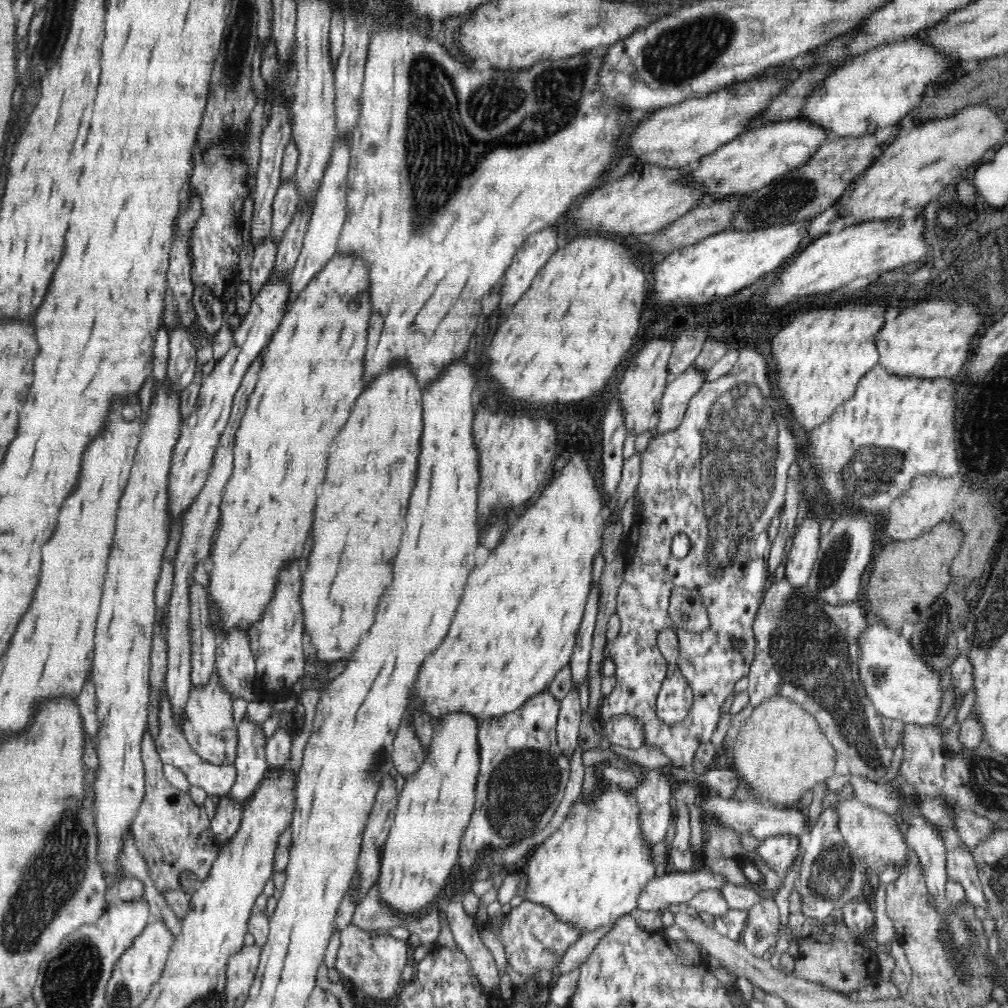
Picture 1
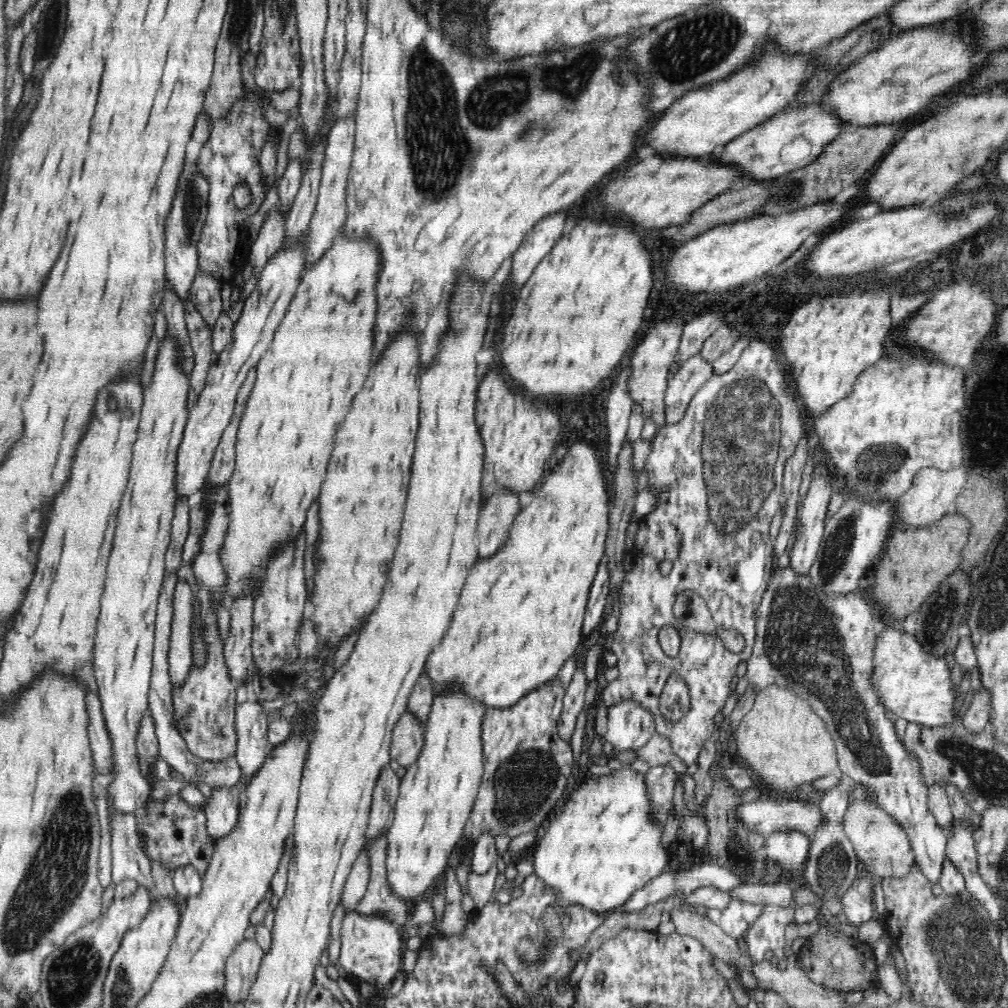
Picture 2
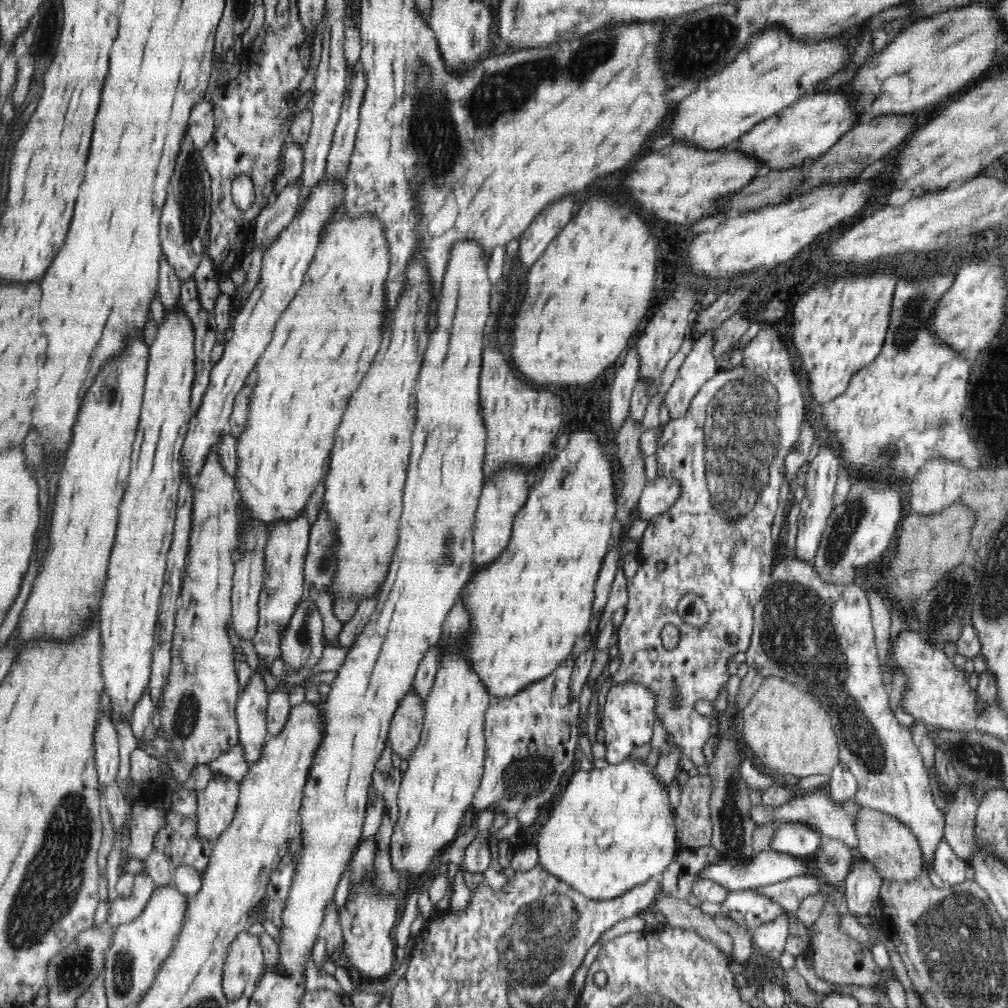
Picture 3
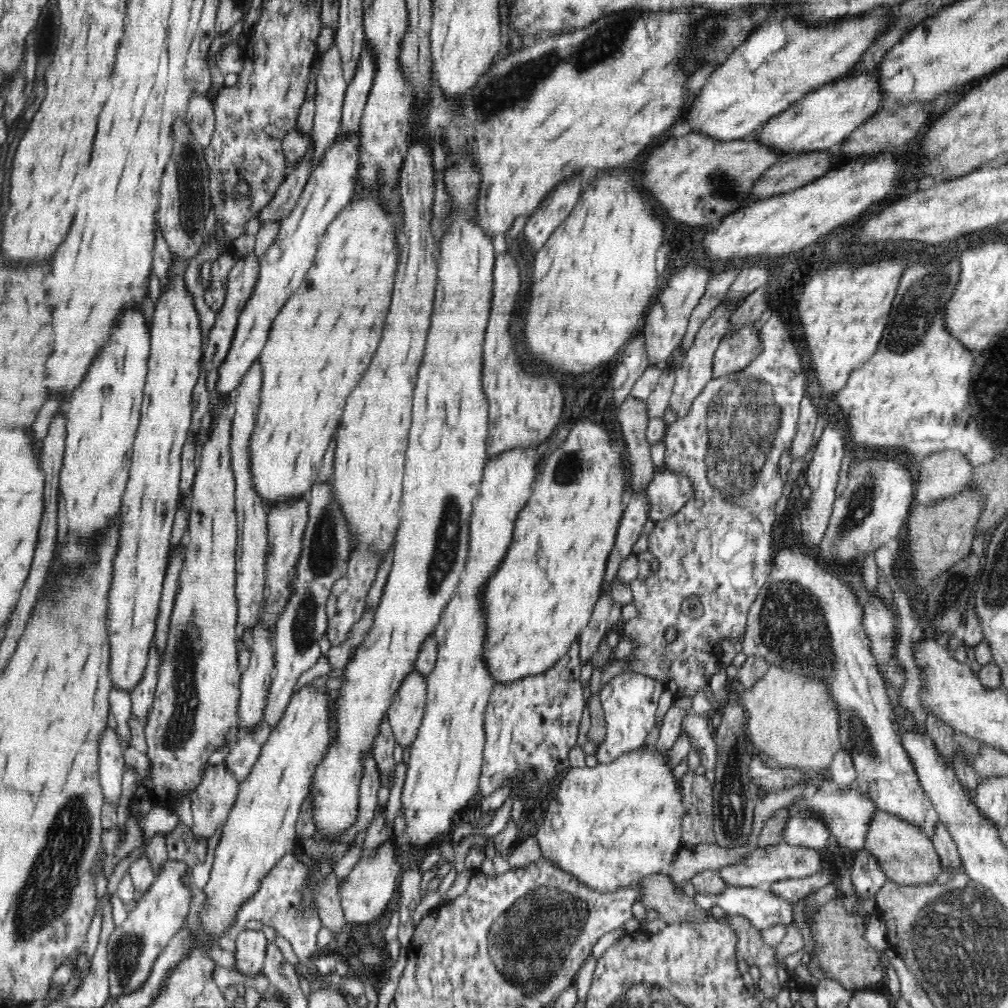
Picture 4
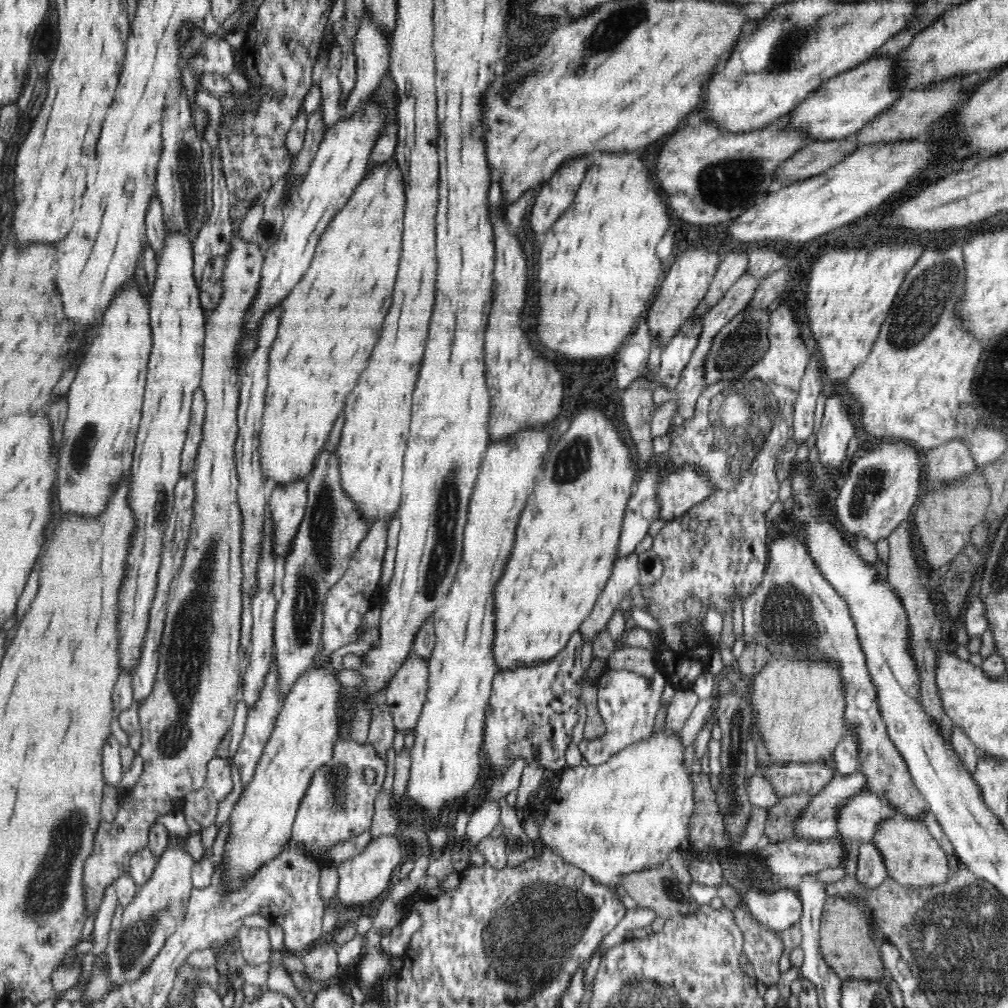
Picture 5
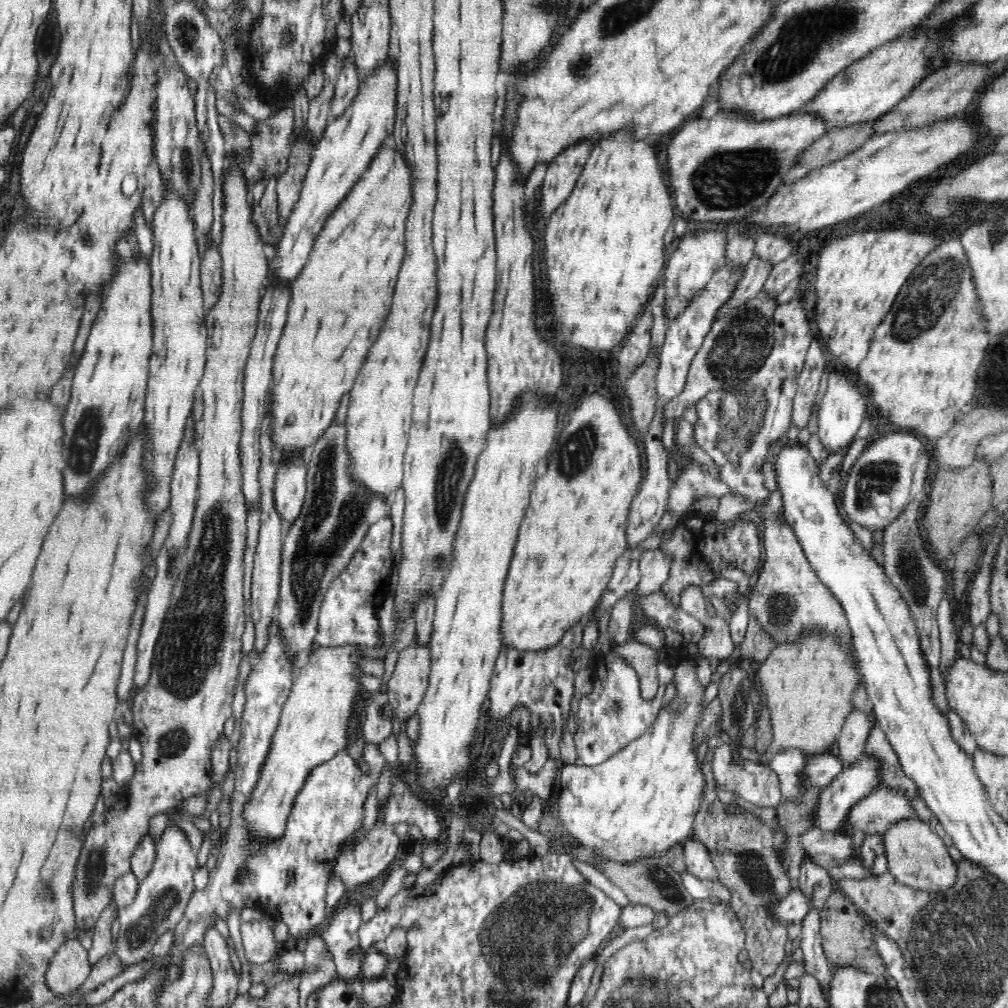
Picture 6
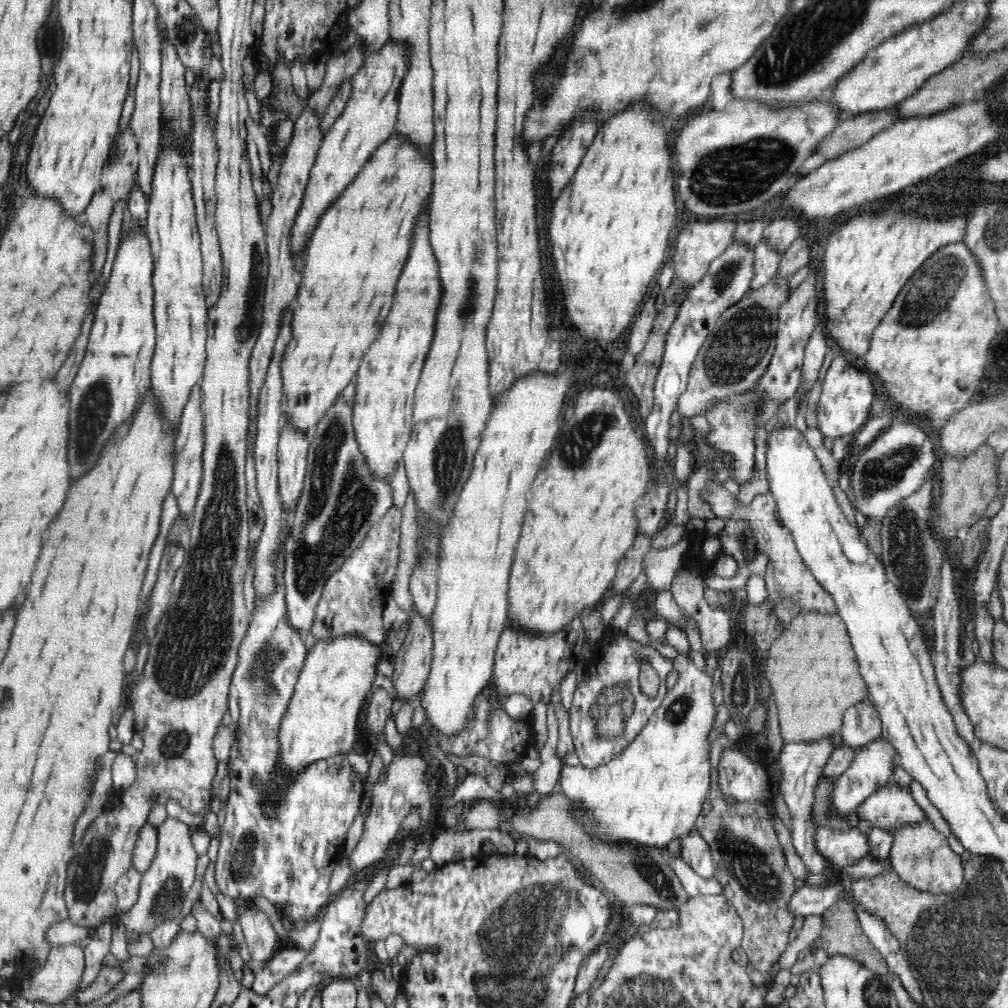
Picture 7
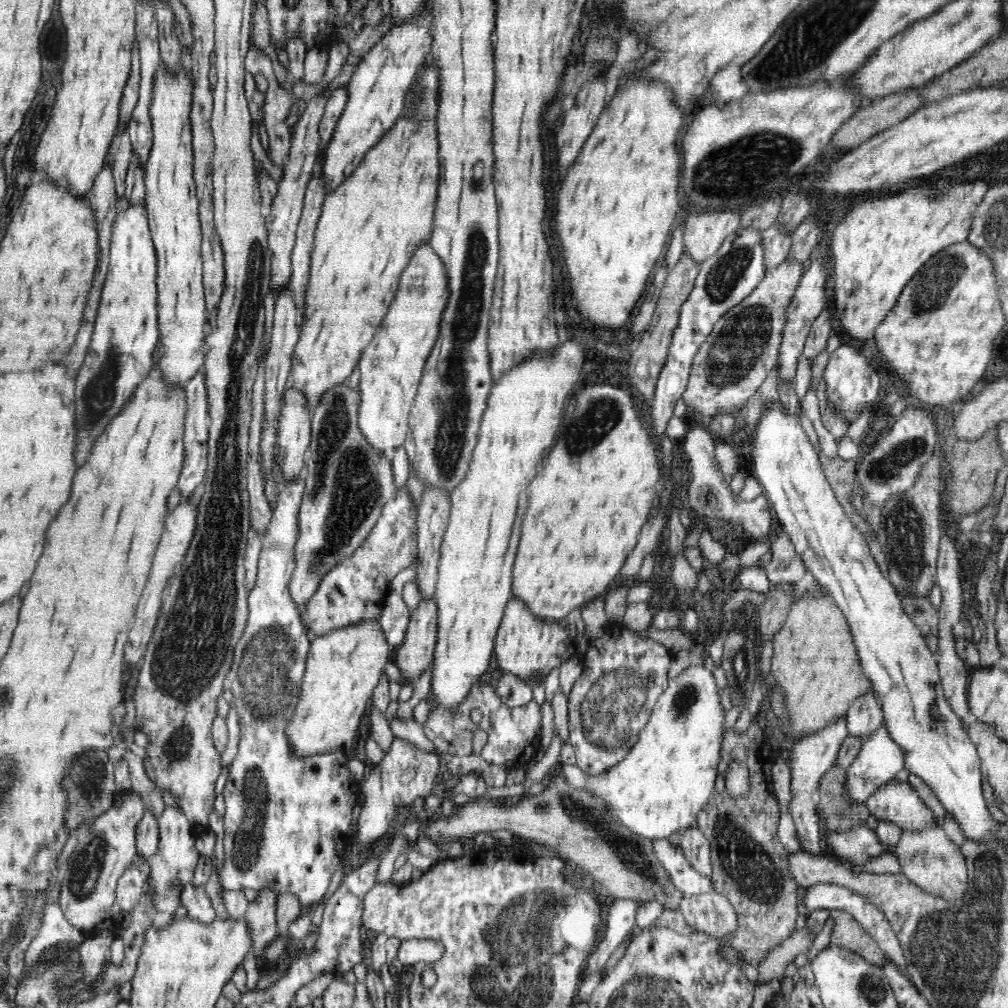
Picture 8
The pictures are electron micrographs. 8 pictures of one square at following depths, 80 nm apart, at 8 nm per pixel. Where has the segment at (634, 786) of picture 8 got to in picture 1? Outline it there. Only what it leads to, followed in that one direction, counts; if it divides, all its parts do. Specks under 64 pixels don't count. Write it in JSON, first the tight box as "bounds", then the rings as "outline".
{"bounds":[524,782,660,936],"outline":[[[606,782],[600,789],[600,795],[589,803],[579,798],[573,802],[562,825],[535,847],[530,860],[526,862],[527,889],[524,901],[540,903],[552,909],[562,923],[572,923],[580,931],[580,936],[637,909],[640,891],[659,875],[660,867],[656,868],[652,863],[652,846],[642,837],[636,798],[635,794]]]}

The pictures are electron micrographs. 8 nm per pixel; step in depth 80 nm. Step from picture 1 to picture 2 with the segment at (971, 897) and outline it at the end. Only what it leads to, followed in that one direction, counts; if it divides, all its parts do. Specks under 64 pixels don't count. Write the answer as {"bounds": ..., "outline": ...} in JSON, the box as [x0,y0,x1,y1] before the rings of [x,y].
{"bounds":[946,820,1000,921],"outline":[[[953,820],[952,832],[947,838],[946,854],[950,863],[964,875],[966,892],[978,899],[984,910],[993,919],[1000,921],[1000,902],[980,875],[977,854],[974,846],[972,825],[970,821]]]}

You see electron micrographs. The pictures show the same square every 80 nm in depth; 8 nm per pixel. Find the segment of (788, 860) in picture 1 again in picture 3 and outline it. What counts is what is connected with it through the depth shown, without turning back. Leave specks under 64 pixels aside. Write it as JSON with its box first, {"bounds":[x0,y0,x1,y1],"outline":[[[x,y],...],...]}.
{"bounds":[770,822,821,858],"outline":[[[800,822],[780,823],[770,848],[794,857],[811,858],[820,848],[821,834]]]}

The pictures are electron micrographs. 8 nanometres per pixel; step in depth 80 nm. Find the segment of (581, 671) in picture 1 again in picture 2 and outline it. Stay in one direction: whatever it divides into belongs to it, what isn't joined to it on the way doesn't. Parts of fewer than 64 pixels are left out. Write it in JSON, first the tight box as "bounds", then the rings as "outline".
{"bounds":[582,559,610,643],"outline":[[[604,559],[599,565],[596,577],[590,588],[588,606],[586,606],[583,618],[582,643],[601,622],[606,606],[606,598],[608,598],[608,582],[610,582],[610,572],[608,571],[607,560]]]}

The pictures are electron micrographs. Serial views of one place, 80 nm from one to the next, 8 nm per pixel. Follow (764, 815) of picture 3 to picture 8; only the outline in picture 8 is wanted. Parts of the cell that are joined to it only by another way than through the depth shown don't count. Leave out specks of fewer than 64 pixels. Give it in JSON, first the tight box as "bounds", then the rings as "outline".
{"bounds":[865,781,937,830],"outline":[[[908,781],[880,786],[865,803],[870,815],[878,821],[887,820],[905,830],[924,830],[937,826],[934,812],[928,810],[926,803]]]}

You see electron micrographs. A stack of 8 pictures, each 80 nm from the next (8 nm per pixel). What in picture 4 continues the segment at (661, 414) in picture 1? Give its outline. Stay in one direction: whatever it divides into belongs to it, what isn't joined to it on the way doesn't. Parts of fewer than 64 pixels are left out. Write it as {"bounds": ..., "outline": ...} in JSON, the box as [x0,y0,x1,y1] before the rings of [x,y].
{"bounds":[669,303,736,418],"outline":[[[720,303],[713,313],[702,323],[698,334],[695,336],[692,348],[689,348],[675,372],[675,383],[672,390],[672,396],[669,400],[669,411],[674,412],[676,418],[684,418],[690,412],[694,399],[704,390],[708,381],[713,378],[712,365],[715,350],[718,348],[721,338],[728,328],[728,318],[736,310],[736,305],[726,305]]]}

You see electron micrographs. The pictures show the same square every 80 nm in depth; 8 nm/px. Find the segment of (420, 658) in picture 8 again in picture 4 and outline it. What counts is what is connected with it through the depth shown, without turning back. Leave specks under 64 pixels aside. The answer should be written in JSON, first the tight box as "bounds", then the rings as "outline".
{"bounds":[387,668,427,746],"outline":[[[416,668],[400,683],[387,710],[388,723],[396,743],[411,746],[418,734],[425,713],[427,680]]]}

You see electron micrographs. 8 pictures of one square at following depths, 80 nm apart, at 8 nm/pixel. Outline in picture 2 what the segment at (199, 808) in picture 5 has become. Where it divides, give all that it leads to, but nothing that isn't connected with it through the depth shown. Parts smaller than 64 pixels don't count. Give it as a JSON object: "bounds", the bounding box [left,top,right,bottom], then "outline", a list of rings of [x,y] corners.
{"bounds":[202,786,240,839],"outline":[[[239,786],[214,788],[202,807],[206,815],[206,830],[214,839],[229,835],[234,830],[240,808]]]}

